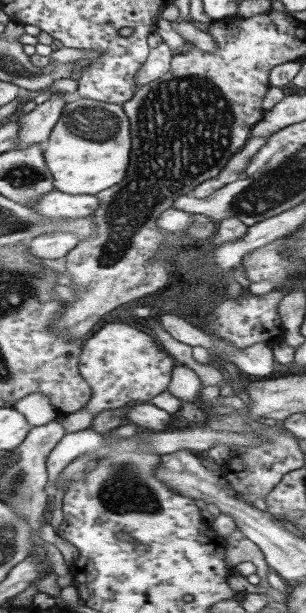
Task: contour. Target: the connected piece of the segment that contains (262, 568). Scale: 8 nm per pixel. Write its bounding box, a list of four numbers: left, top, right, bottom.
[225,528,271,596]

